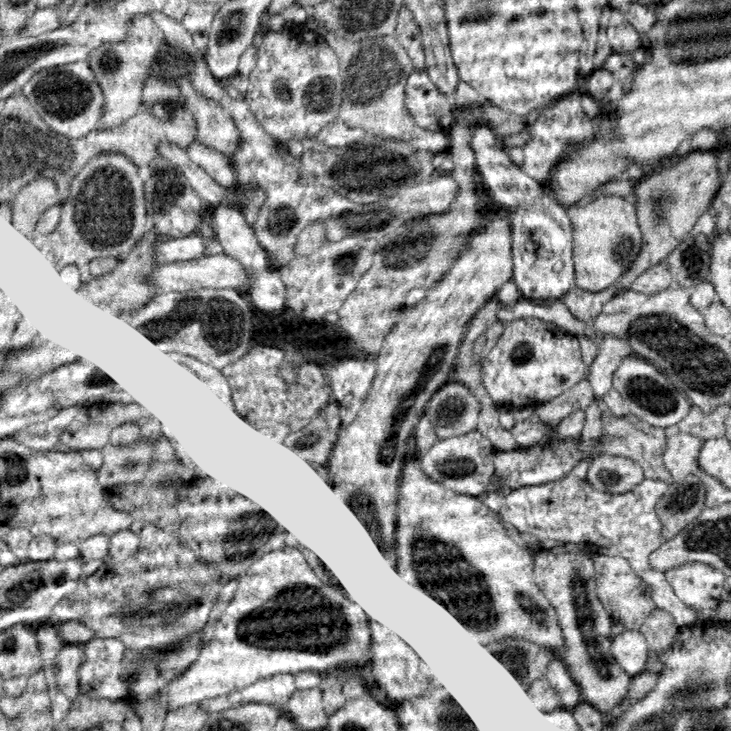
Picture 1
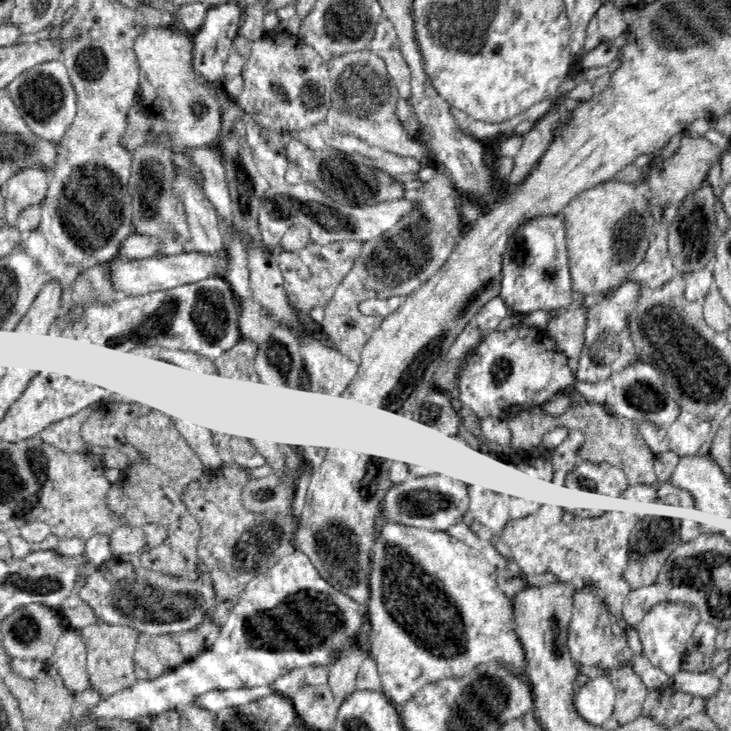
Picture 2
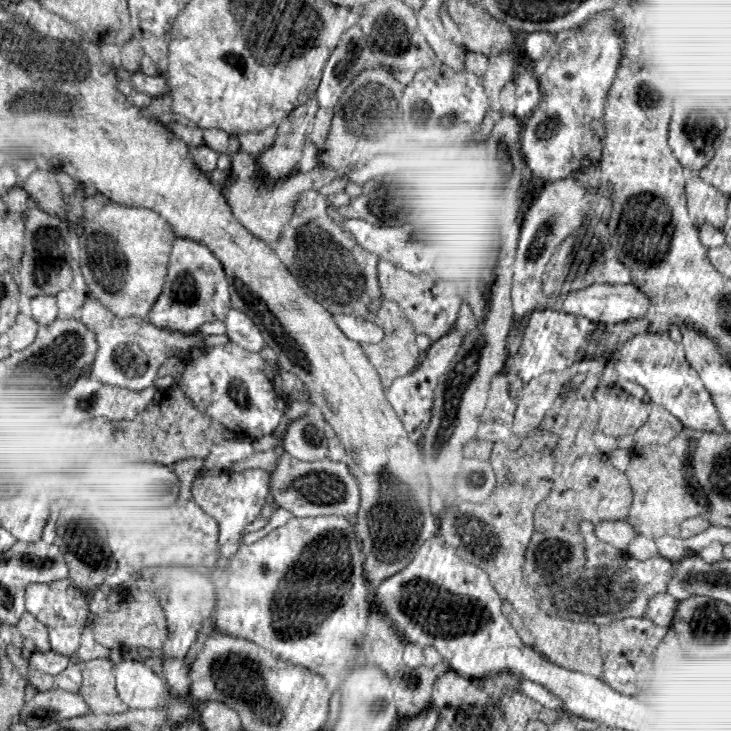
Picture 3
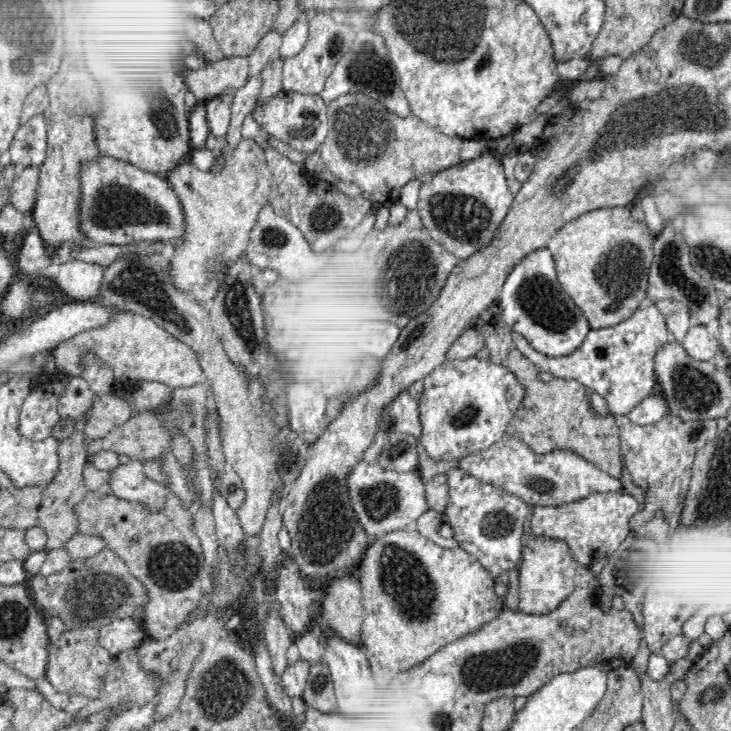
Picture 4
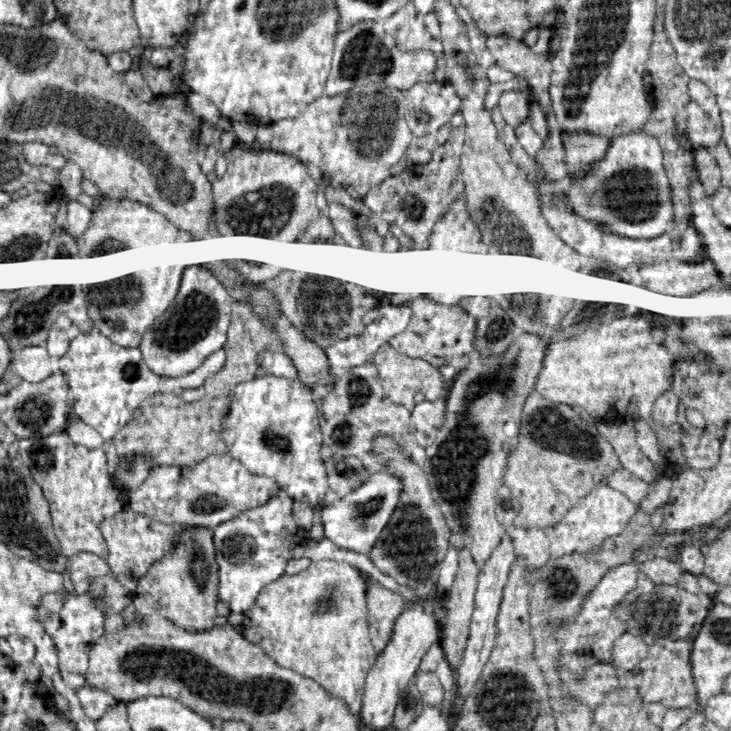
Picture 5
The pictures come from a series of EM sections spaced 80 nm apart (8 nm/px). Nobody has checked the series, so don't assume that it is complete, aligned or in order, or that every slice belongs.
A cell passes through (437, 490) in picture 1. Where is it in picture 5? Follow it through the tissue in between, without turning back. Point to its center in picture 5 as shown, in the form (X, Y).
(316, 621)

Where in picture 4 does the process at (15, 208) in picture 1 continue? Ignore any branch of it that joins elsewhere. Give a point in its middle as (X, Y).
(22, 194)

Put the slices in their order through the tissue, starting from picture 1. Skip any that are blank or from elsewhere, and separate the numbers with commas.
1, 2, 3, 4, 5

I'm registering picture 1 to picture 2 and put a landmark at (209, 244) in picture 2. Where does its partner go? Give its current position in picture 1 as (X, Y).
(213, 259)

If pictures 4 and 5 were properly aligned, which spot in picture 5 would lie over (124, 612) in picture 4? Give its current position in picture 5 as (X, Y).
(606, 625)

